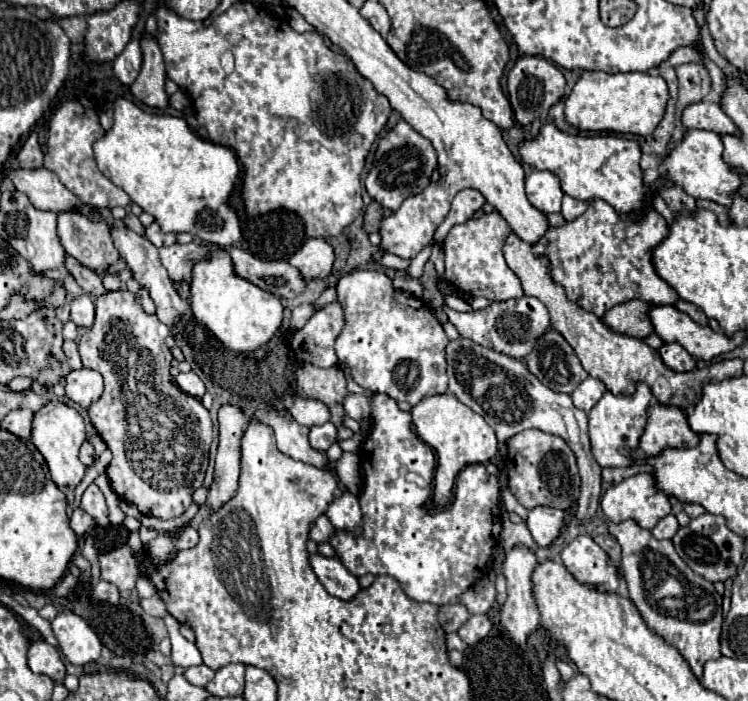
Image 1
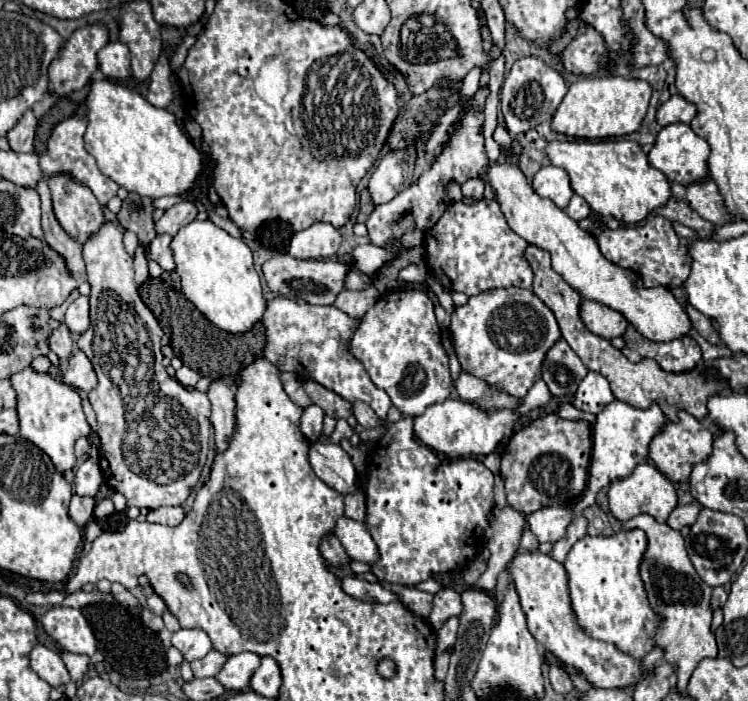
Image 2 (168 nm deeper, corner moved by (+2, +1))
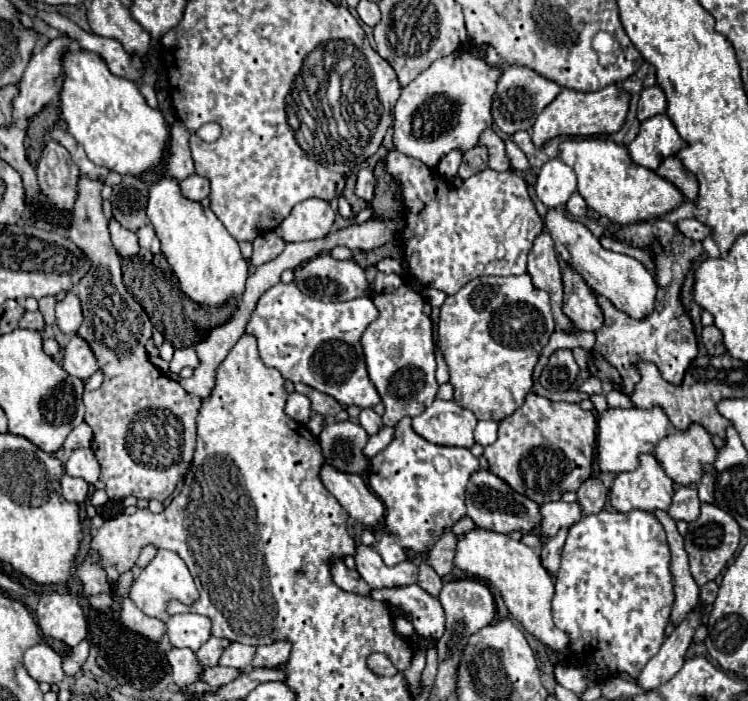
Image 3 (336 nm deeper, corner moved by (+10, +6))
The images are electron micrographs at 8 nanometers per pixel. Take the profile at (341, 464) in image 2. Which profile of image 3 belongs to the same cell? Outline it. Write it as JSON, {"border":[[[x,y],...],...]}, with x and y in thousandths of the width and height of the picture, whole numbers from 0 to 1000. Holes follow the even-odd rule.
{"border":[[[433,662],[428,668],[428,685],[479,748],[500,753],[511,742],[513,719],[492,699],[484,679],[463,676]]]}

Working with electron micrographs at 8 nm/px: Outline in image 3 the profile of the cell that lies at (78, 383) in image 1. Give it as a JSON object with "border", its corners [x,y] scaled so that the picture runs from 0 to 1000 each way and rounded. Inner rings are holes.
{"border":[[[96,479],[96,485],[88,491],[83,525],[94,536],[102,536],[107,542],[118,542],[131,528],[120,494],[112,485],[107,485],[107,479]]]}

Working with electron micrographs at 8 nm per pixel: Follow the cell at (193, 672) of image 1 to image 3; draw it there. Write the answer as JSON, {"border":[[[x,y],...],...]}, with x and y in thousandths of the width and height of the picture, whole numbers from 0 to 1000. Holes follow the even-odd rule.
{"border":[[[281,910],[278,916],[273,916],[267,922],[267,927],[262,927],[262,939],[265,944],[273,950],[273,953],[281,953],[281,950],[289,950],[291,942],[294,942],[294,933],[307,922],[305,913],[294,913],[294,910]]]}

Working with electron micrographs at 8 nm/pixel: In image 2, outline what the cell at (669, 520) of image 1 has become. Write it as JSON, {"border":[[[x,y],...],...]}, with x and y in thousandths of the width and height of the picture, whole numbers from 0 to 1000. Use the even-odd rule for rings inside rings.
{"border":[[[925,715],[925,718],[920,718],[920,720],[906,720],[906,723],[896,732],[893,749],[896,749],[898,755],[912,755],[912,752],[917,752],[917,749],[922,752],[922,749],[930,746],[936,729],[939,729],[939,720],[930,718],[930,715]]]}

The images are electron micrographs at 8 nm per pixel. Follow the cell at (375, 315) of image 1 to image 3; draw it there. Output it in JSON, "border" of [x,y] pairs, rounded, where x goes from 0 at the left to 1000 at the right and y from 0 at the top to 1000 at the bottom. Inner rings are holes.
{"border":[[[535,408],[521,419],[503,419],[497,431],[505,439],[505,454],[487,471],[481,488],[492,536],[516,579],[511,602],[513,608],[527,608],[540,593],[559,593],[583,568],[586,545],[578,459],[564,442],[567,425],[548,408]]]}

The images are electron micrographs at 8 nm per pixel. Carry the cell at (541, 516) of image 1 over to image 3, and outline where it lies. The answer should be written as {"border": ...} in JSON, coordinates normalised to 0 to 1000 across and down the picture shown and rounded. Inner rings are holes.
{"border":[[[751,713],[746,716],[733,716],[722,722],[722,748],[709,756],[709,762],[719,762],[727,767],[738,767],[749,753],[762,753],[765,748],[770,748],[778,733],[775,733],[775,722],[770,716],[757,719]]]}

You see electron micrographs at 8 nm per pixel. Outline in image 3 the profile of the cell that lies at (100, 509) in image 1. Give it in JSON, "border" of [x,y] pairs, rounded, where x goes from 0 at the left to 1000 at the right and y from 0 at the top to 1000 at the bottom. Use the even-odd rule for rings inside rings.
{"border":[[[104,639],[94,648],[91,659],[86,662],[88,676],[91,679],[102,679],[102,682],[112,682],[118,690],[126,690],[134,679],[134,665],[131,656],[126,650],[126,645],[120,639]]]}

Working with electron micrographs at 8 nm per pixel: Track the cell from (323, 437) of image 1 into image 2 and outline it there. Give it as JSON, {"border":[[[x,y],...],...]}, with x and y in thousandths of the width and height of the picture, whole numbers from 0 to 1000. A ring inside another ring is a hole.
{"border":[[[412,578],[401,595],[401,612],[404,618],[414,626],[422,629],[430,618],[430,598],[433,598],[433,586],[425,578]]]}

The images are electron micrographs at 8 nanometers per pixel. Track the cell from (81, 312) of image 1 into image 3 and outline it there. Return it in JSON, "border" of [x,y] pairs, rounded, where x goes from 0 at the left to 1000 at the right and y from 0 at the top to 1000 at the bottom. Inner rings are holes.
{"border":[[[91,417],[88,425],[83,425],[75,434],[75,462],[86,476],[99,476],[102,468],[107,468],[110,442],[107,442],[107,428],[99,417]]]}

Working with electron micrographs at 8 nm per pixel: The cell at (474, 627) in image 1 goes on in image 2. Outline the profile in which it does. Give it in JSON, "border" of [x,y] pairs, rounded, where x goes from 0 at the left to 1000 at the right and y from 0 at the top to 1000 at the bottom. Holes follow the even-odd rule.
{"border":[[[602,880],[588,897],[586,897],[586,909],[583,909],[583,929],[580,934],[588,934],[591,929],[602,926],[610,914],[610,900],[612,900],[612,883],[610,880]]]}

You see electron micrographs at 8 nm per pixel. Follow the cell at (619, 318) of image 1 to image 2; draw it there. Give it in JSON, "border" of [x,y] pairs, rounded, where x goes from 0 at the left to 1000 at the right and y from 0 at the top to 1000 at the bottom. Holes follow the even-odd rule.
{"border":[[[778,427],[775,432],[775,455],[786,472],[807,484],[834,478],[840,466],[840,458],[826,444],[818,444],[816,438],[786,427]]]}

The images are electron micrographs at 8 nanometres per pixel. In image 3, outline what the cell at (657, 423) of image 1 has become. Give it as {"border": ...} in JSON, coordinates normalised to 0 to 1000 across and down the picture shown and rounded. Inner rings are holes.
{"border":[[[922,605],[920,613],[896,613],[893,622],[885,625],[874,639],[874,650],[904,690],[922,693],[930,690],[936,679],[952,665],[952,656],[957,653],[957,636],[952,633],[949,619],[936,605]]]}

